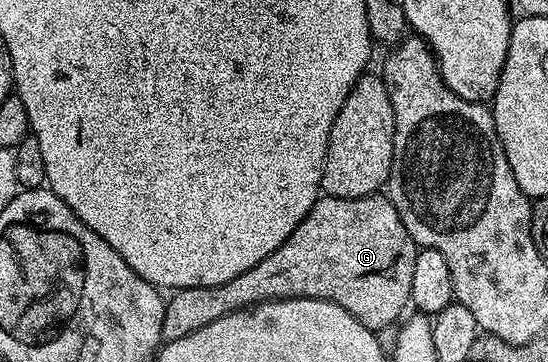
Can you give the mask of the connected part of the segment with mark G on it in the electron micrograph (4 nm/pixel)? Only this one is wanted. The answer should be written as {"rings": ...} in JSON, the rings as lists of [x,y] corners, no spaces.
{"rings":[[[377,193],[357,199],[339,199],[333,195],[321,194],[310,213],[298,225],[298,229],[294,229],[294,233],[290,233],[288,240],[278,245],[278,249],[274,249],[270,257],[258,261],[254,269],[238,273],[238,277],[234,277],[234,281],[226,281],[226,285],[202,285],[173,290],[164,305],[162,340],[173,343],[182,337],[190,337],[190,333],[206,329],[206,325],[218,321],[218,317],[244,311],[257,303],[272,303],[276,299],[330,301],[334,305],[345,307],[370,330],[383,332],[383,327],[390,326],[392,322],[395,324],[405,314],[403,311],[409,310],[412,302],[410,281],[414,278],[417,250],[416,242],[412,240],[410,233],[406,233],[406,225],[402,225],[402,217],[398,217],[398,209],[394,209],[387,194]]]}

